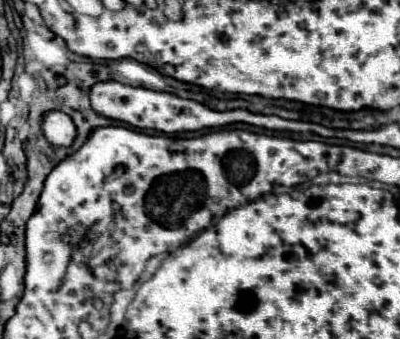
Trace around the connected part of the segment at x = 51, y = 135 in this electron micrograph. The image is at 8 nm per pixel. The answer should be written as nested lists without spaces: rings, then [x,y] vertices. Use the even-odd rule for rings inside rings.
[[[52,111],[44,117],[44,123],[42,123],[42,129],[44,129],[44,135],[46,139],[56,145],[56,147],[70,147],[76,139],[76,125],[74,121],[60,113],[60,111]]]

